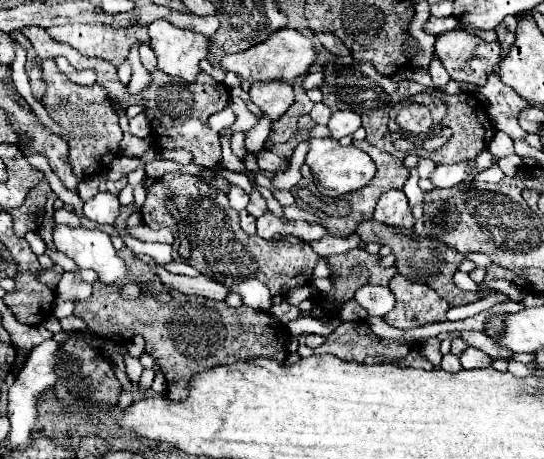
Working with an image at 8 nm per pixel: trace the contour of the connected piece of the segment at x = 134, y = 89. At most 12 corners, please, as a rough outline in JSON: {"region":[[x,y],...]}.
{"region":[[140,43],[128,55],[132,77],[127,87],[137,95],[151,82],[140,61]]}

